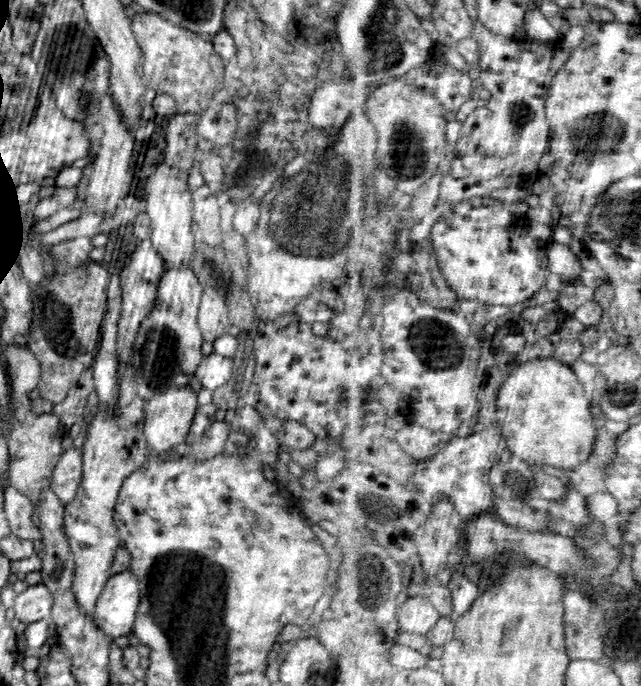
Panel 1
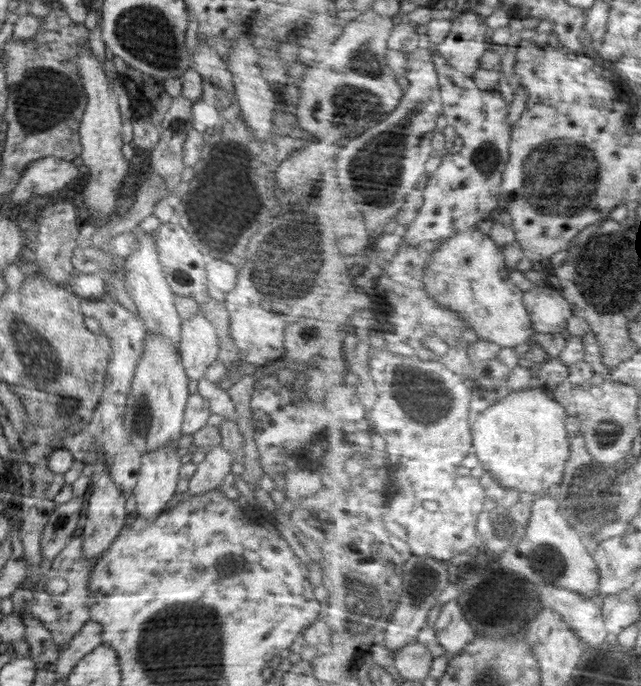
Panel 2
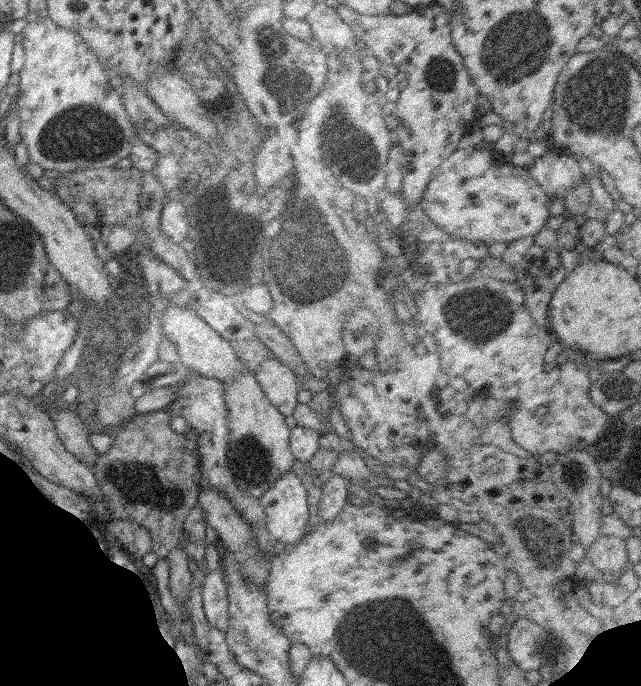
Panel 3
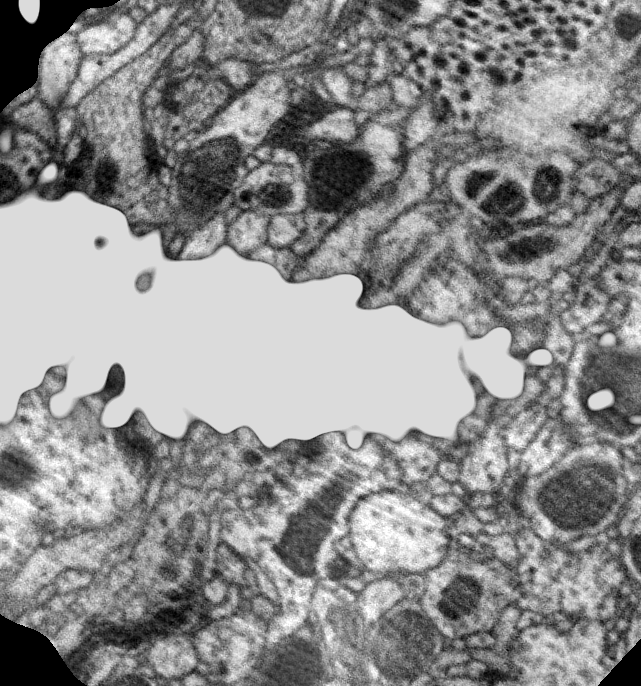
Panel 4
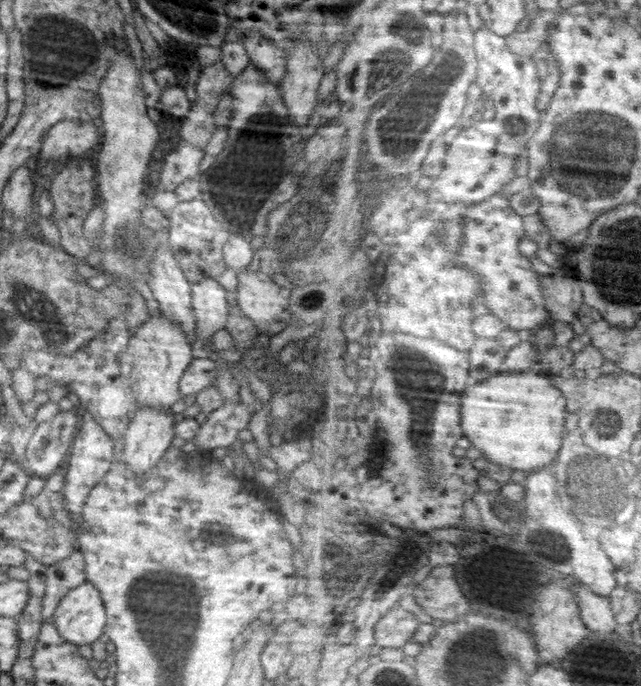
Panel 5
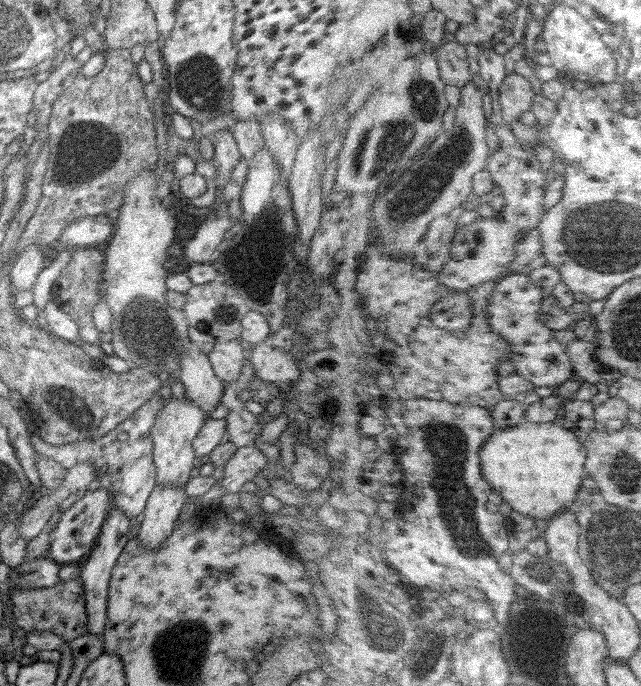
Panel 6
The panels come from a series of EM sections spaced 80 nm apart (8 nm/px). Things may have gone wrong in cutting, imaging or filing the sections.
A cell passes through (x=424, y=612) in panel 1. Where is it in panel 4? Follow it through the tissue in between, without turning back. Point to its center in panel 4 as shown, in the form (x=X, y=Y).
(x=174, y=658)

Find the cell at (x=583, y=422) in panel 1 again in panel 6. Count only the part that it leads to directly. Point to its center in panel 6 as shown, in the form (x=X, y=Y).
(x=535, y=467)

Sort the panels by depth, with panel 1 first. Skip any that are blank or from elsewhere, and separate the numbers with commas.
1, 3, 2, 5, 6, 4

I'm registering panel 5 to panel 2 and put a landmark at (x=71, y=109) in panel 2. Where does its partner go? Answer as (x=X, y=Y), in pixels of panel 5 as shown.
(x=89, y=62)

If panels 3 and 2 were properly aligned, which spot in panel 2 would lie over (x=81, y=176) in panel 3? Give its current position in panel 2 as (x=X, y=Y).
(x=136, y=72)

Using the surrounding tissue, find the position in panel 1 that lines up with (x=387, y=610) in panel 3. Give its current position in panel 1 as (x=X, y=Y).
(x=206, y=571)

